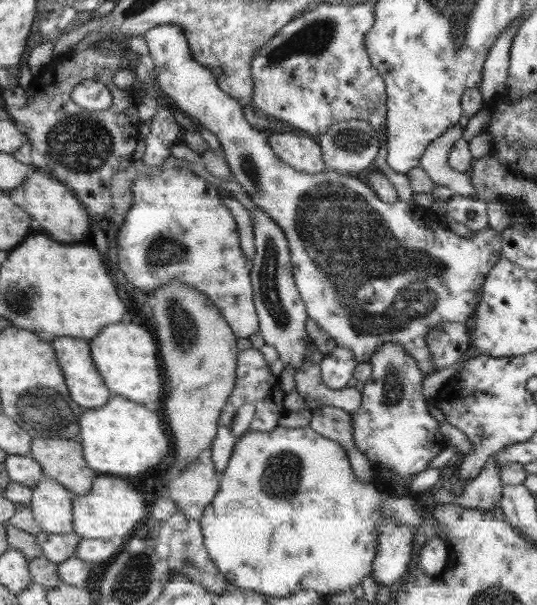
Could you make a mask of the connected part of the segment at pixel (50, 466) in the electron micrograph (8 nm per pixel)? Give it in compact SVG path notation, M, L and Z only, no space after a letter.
M34 437L31 440L31 451L28 456L40 464L46 478L59 482L78 496L89 492L93 478L98 475L98 472L86 465L82 445L76 439Z

